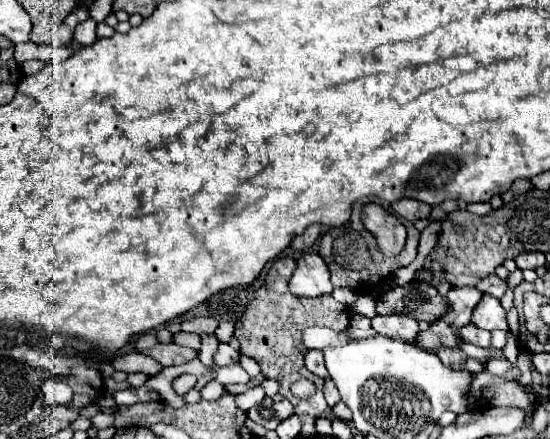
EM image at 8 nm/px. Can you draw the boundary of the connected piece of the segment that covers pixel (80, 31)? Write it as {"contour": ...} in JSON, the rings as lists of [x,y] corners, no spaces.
{"contour":[[[93,18],[81,22],[81,24],[75,28],[75,36],[73,36],[73,40],[67,44],[67,48],[71,48],[73,52],[77,52],[77,50],[81,50],[81,48],[85,48],[85,46],[91,46],[91,44],[97,40],[97,36],[95,36],[95,26],[97,26],[97,22],[95,22]]]}

